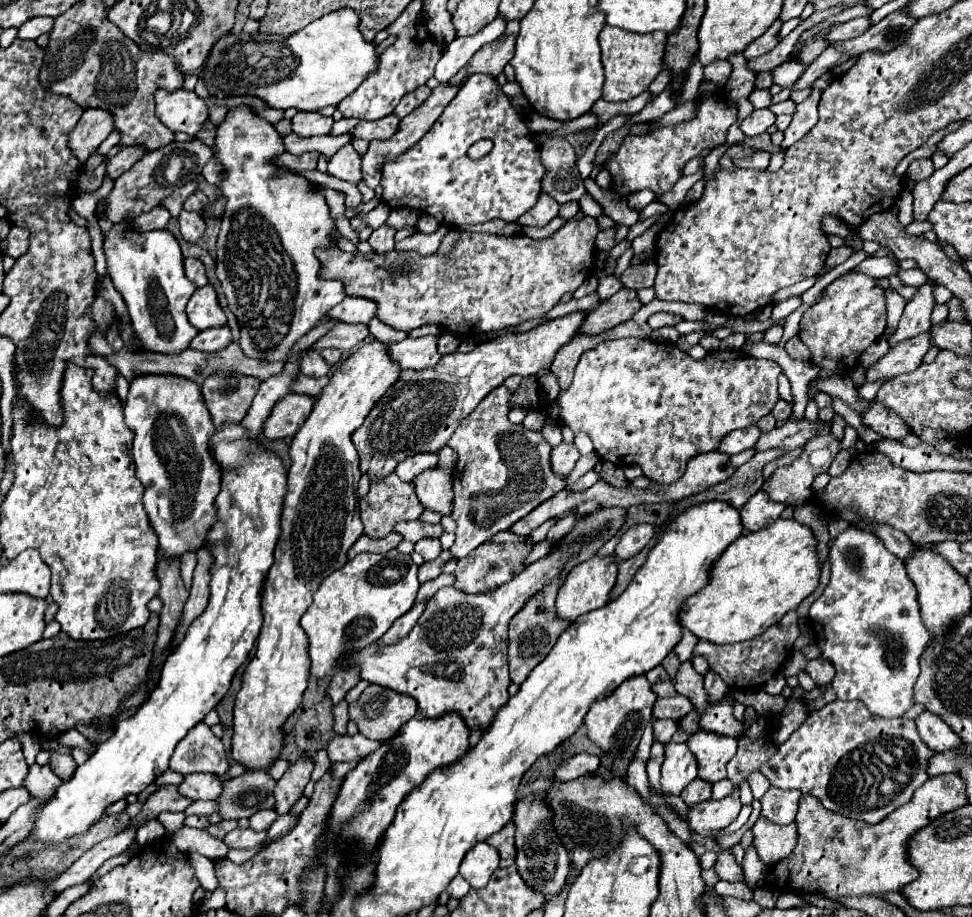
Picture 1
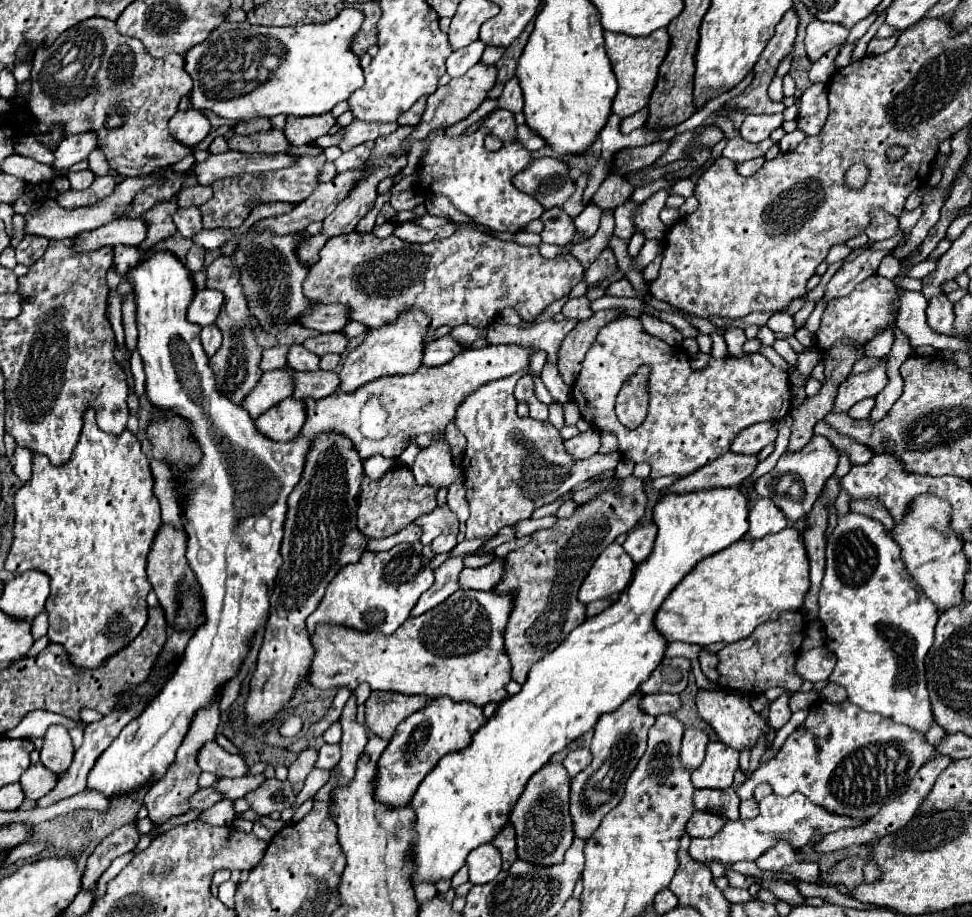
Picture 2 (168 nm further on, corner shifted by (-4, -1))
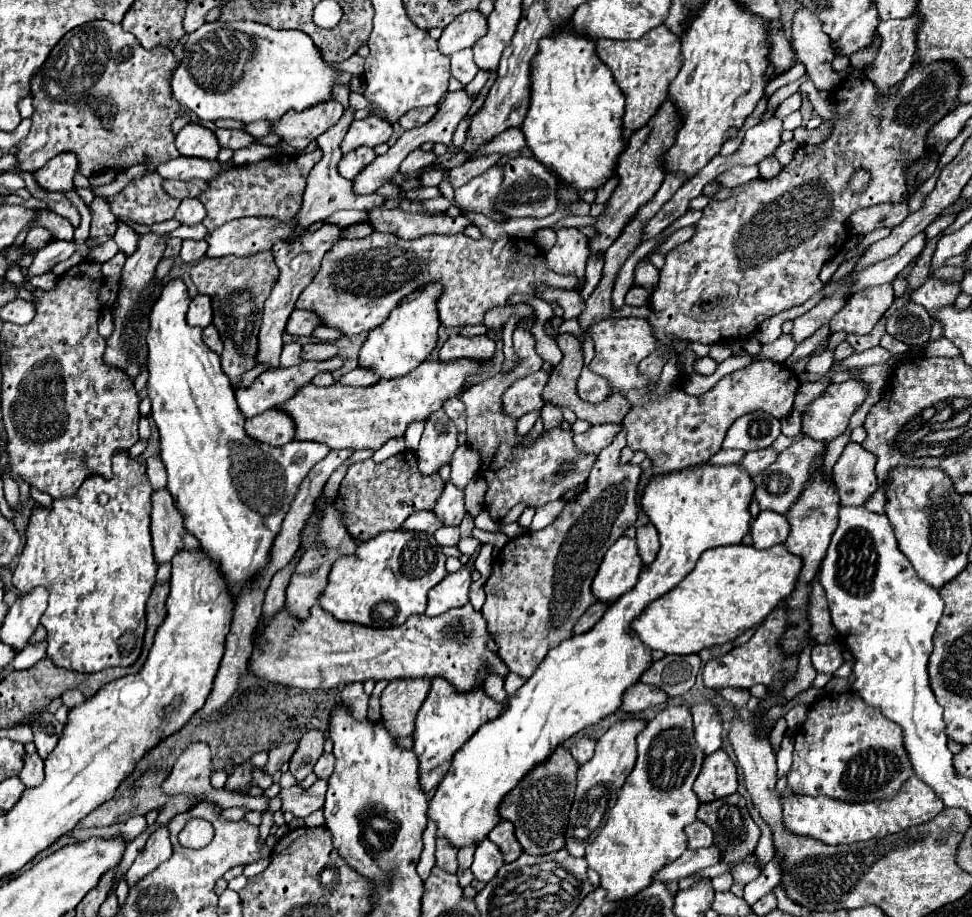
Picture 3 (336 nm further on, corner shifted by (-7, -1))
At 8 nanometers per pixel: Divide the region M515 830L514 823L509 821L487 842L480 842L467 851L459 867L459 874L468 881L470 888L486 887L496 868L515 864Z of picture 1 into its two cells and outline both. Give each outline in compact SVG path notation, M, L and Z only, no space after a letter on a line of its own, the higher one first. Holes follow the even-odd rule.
M512 821L504 825L498 833L490 836L487 840L492 848L496 848L499 853L499 868L508 867L515 864L516 846L515 846L515 830L516 827Z
M480 842L467 851L459 867L459 874L468 881L470 888L480 889L486 887L496 868L499 868L497 849L488 842Z

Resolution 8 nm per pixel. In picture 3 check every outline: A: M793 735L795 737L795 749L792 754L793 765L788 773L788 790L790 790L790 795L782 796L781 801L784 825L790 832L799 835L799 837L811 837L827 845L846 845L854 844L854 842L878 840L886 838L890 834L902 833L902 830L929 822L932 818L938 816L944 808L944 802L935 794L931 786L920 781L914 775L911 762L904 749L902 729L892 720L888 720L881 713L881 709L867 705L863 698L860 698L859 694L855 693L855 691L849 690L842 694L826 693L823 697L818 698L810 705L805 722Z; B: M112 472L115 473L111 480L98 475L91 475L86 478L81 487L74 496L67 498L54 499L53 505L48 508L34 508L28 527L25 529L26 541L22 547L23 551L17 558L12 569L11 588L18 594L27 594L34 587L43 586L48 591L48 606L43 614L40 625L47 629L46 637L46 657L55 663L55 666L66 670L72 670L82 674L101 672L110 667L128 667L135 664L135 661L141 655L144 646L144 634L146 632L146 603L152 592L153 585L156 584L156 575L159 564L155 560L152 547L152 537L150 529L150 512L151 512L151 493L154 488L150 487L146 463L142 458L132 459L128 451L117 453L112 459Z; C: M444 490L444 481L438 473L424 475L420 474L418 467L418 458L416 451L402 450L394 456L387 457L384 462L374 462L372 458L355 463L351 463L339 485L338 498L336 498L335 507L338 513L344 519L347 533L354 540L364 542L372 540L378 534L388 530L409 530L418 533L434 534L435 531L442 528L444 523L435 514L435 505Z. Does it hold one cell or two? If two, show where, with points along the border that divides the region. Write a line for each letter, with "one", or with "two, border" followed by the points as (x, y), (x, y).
A: two, border (913, 775), (900, 786), (897, 793), (882, 800), (844, 801), (827, 795), (790, 793)
B: one
C: two, border (433, 511), (424, 509), (415, 511), (402, 524), (402, 528)

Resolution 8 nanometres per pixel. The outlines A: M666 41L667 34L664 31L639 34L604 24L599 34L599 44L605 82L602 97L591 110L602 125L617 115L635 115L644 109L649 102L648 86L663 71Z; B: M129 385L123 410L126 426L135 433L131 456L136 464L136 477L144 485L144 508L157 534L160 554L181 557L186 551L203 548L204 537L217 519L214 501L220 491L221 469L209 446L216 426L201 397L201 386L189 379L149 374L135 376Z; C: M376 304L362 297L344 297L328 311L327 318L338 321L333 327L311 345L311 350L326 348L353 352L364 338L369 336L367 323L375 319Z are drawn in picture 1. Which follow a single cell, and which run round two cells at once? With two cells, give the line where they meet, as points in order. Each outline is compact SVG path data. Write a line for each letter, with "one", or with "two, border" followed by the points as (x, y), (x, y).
A: two, border (646, 91), (644, 90), (633, 98), (624, 101), (607, 101), (600, 98)
B: one
C: two, border (338, 322), (362, 323), (366, 325)

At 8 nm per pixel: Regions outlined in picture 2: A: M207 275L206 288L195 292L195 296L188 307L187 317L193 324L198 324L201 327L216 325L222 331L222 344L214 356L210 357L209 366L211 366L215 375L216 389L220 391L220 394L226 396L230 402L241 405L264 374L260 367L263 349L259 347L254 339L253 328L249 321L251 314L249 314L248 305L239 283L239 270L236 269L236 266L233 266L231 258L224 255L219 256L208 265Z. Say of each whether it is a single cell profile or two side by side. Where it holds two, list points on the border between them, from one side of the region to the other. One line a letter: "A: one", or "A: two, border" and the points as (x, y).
A: two, border (206, 288), (217, 289), (223, 296), (223, 303), (214, 322), (215, 324)

